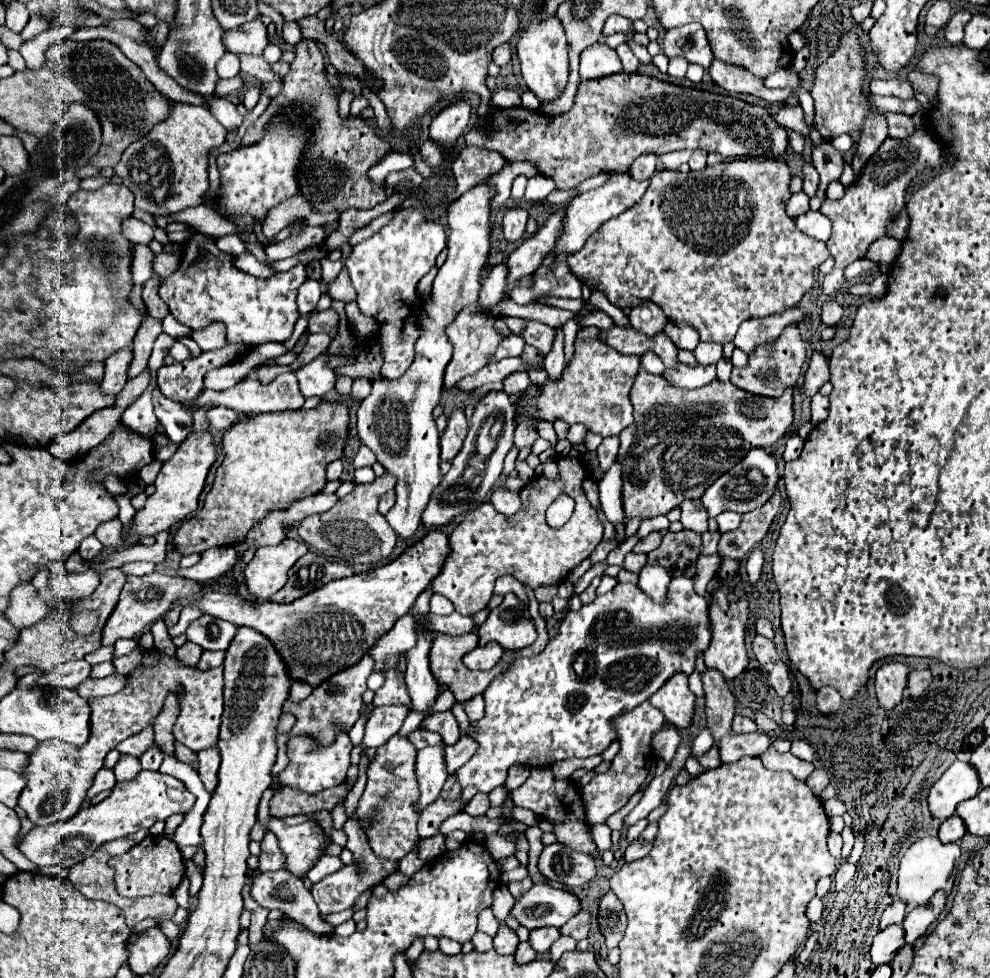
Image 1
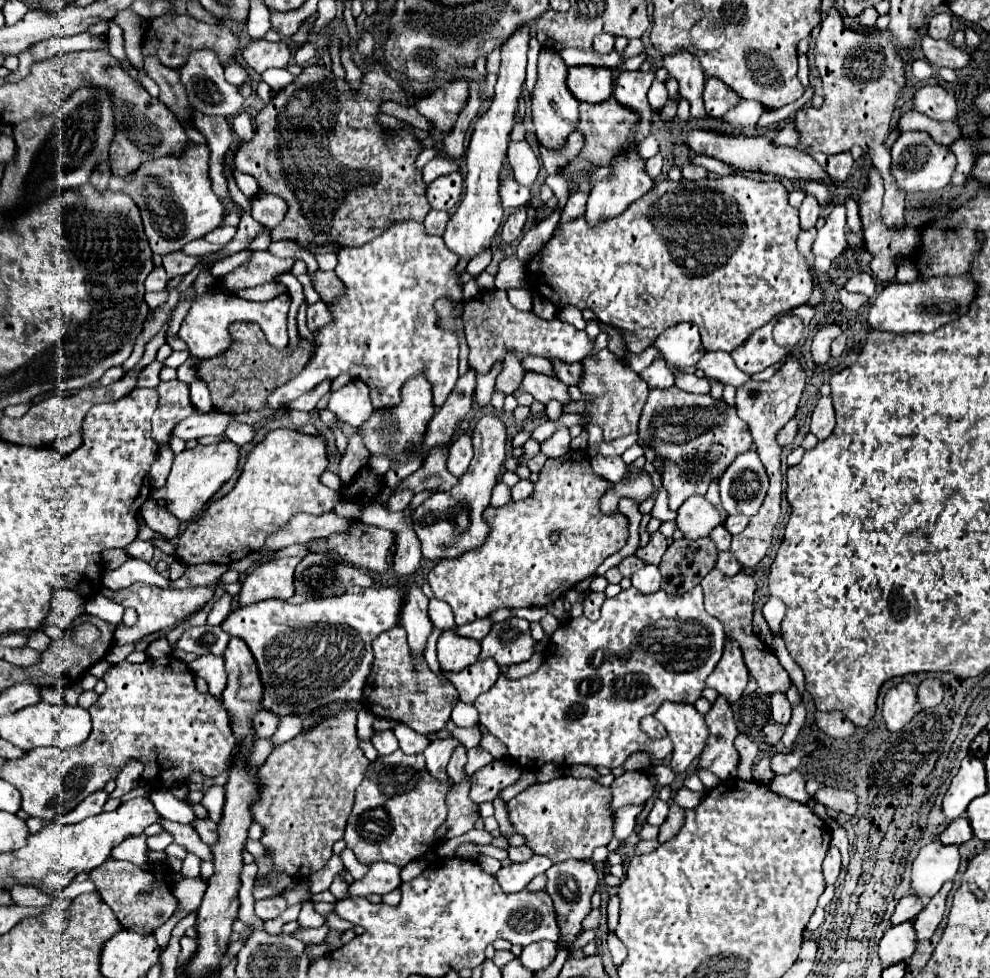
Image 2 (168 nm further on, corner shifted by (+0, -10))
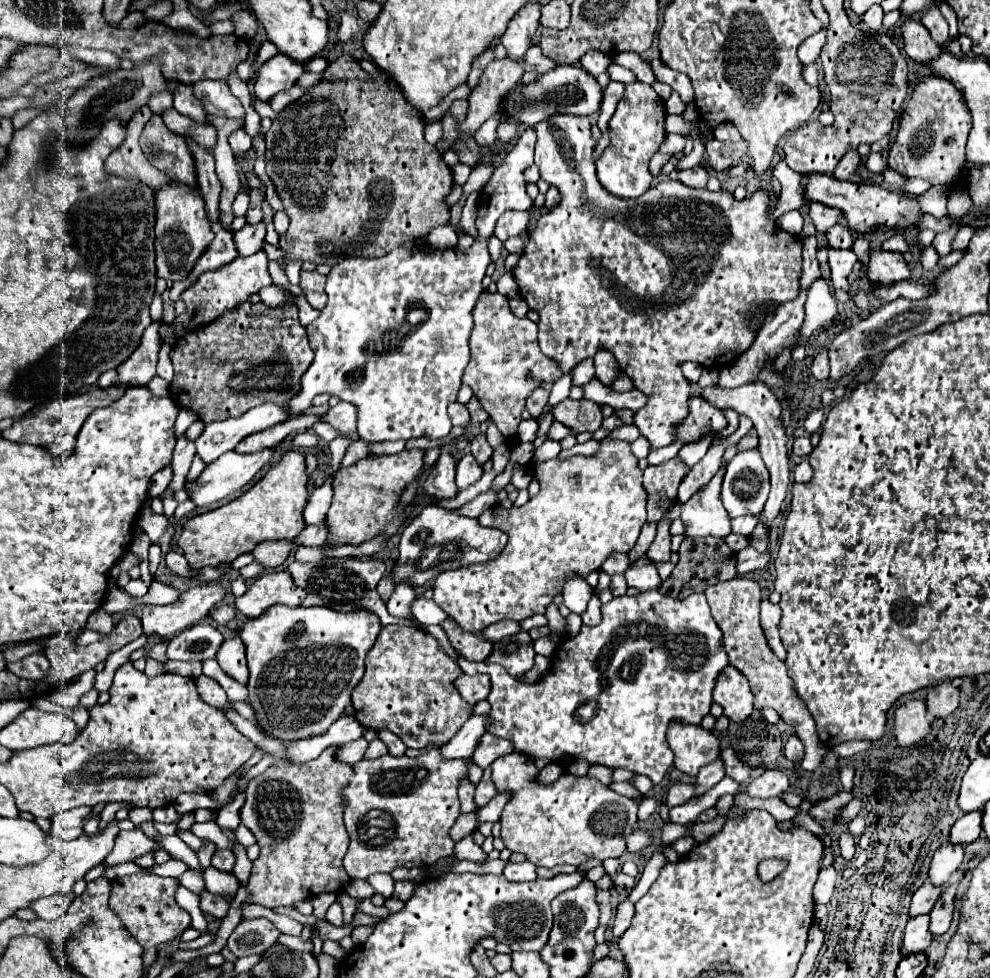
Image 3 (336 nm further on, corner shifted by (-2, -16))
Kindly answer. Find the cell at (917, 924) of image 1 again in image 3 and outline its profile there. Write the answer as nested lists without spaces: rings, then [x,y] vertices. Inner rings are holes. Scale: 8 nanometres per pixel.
[[[949,884],[945,888],[945,892],[939,896],[939,900],[935,902],[933,910],[931,910],[931,926],[929,930],[933,932],[933,936],[941,936],[949,930],[951,920],[953,920],[953,910],[955,910],[955,894],[957,894],[957,886]]]

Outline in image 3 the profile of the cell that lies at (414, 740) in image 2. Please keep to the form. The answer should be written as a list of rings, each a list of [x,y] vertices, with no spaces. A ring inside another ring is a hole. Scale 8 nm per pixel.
[[[377,730],[377,738],[383,740],[383,744],[387,744],[387,750],[391,756],[403,756],[405,754],[405,744],[399,740],[399,736],[395,736],[393,732],[387,730]]]

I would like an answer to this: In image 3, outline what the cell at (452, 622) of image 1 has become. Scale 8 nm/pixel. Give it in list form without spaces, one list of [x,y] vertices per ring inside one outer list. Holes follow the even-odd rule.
[[[503,620],[503,622],[495,622],[491,626],[487,626],[481,634],[489,640],[489,642],[497,642],[505,636],[511,636],[511,634],[517,634],[521,632],[521,626],[519,622],[511,622],[511,620]]]

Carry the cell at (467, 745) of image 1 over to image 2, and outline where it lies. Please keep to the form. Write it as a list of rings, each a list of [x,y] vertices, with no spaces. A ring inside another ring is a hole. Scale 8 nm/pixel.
[[[475,746],[475,748],[471,748],[469,752],[467,752],[467,764],[465,764],[465,774],[467,776],[473,776],[479,768],[483,768],[483,766],[487,766],[489,762],[493,762],[493,756],[489,754],[489,752],[485,752],[483,748],[479,748],[479,746]]]

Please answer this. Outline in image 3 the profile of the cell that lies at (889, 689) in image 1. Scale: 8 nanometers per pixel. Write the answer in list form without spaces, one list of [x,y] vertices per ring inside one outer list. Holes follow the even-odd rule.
[[[909,700],[895,712],[895,739],[899,746],[913,746],[931,732],[927,706],[921,700]]]

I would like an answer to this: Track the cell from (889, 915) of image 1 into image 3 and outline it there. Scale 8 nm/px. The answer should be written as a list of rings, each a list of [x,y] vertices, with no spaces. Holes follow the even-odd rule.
[[[929,880],[923,882],[923,886],[913,894],[913,900],[911,900],[911,910],[909,910],[909,916],[919,916],[919,914],[929,914],[933,904],[937,902],[939,894],[945,890],[945,886],[935,886],[931,884]]]

